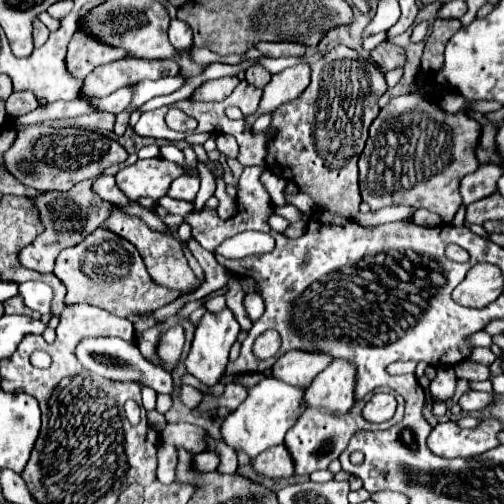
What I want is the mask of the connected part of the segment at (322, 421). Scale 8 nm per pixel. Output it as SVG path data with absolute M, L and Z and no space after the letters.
M374 390L374 392L370 392L370 394L366 394L362 400L358 400L346 414L342 414L342 416L336 416L336 414L332 414L332 412L328 412L328 410L324 410L324 408L308 408L302 416L300 416L300 420L292 426L292 430L288 430L288 434L286 434L286 446L288 446L288 450L290 450L290 454L292 454L292 458L294 458L294 464L296 464L296 474L298 476L306 476L306 474L312 474L314 470L324 470L324 468L328 468L328 464L332 462L332 460L336 460L344 450L346 450L346 446L348 446L348 442L350 442L350 438L356 434L356 432L360 432L360 430L386 430L391 426L386 426L388 423L381 424L368 424L362 416L360 416L360 412L362 412L362 408L368 400L370 400L370 396L374 396L376 392L380 392L380 390Z

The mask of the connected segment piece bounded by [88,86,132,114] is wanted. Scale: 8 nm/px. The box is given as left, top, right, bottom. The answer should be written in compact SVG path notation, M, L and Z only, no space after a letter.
M124 86L124 88L112 92L112 94L104 96L104 98L90 100L88 104L90 104L90 106L94 108L94 112L98 112L98 114L118 114L118 112L122 112L122 110L128 106L130 96L132 96L130 88Z

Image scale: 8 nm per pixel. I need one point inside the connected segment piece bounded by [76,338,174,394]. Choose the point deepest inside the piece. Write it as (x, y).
(113, 358)

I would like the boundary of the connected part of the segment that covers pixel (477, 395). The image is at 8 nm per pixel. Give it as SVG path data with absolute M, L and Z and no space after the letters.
M470 390L470 392L462 394L458 404L462 406L464 412L474 412L474 410L482 410L482 408L494 404L494 400L496 400L496 396L492 392L474 392L474 390Z

